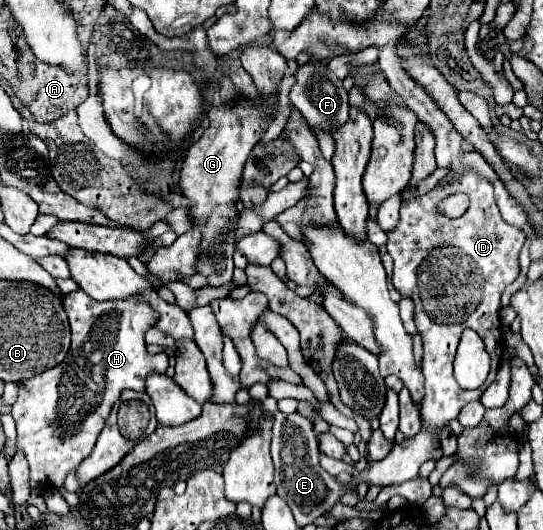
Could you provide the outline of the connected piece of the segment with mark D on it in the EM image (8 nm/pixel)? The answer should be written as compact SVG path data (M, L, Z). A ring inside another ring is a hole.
M464 171L450 183L442 181L424 197L404 201L398 225L386 235L388 253L394 257L394 287L402 297L412 299L414 323L424 343L422 373L426 379L426 397L420 405L424 431L438 439L434 429L440 429L448 425L450 419L456 419L460 409L466 403L480 399L482 391L486 391L494 381L504 353L498 315L502 307L500 295L520 273L518 255L526 235L502 219L494 199L494 185L488 179L482 179L482 175L474 175L474 171ZM454 193L466 193L470 197L468 213L458 219L448 219L436 213L438 203ZM464 329L472 329L482 337L492 359L488 381L474 391L462 389L452 375L452 361Z

